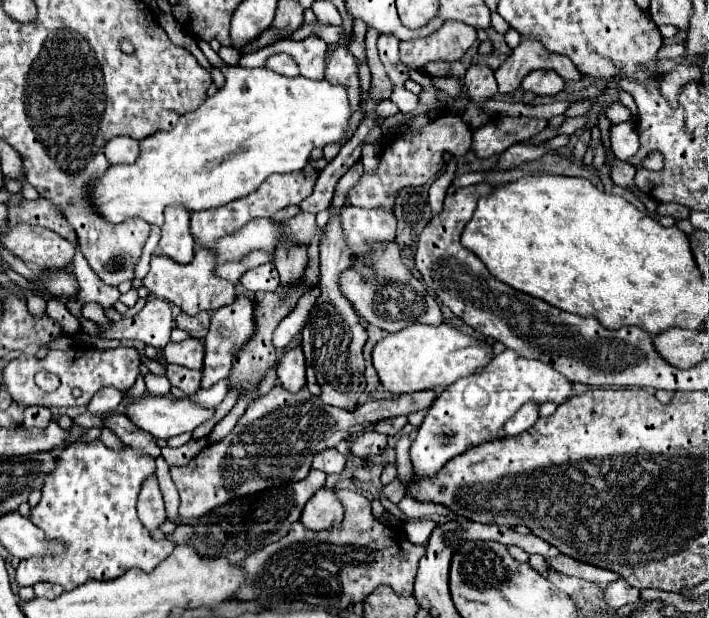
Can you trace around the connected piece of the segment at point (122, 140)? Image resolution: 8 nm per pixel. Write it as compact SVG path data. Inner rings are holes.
M113 137L105 145L105 157L109 163L133 163L139 155L139 141L131 137Z

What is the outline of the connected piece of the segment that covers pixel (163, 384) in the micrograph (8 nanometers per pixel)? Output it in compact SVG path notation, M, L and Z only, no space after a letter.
M153 373L145 375L145 385L151 395L169 395L169 389L171 389L163 375L153 375Z

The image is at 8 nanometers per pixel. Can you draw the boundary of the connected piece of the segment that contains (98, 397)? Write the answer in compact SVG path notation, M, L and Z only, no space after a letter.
M103 387L103 389L99 389L99 391L93 395L93 399L91 399L91 403L87 405L87 409L89 409L91 413L105 415L105 413L115 411L115 409L121 405L123 397L125 397L123 391L119 391L119 389L115 389L115 387Z

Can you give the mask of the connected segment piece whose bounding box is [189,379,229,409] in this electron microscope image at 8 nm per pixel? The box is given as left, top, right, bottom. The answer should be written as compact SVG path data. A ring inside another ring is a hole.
M229 379L219 381L211 389L199 389L197 393L189 395L189 401L193 401L195 405L201 405L203 409L215 409L223 401L227 389L229 389Z

